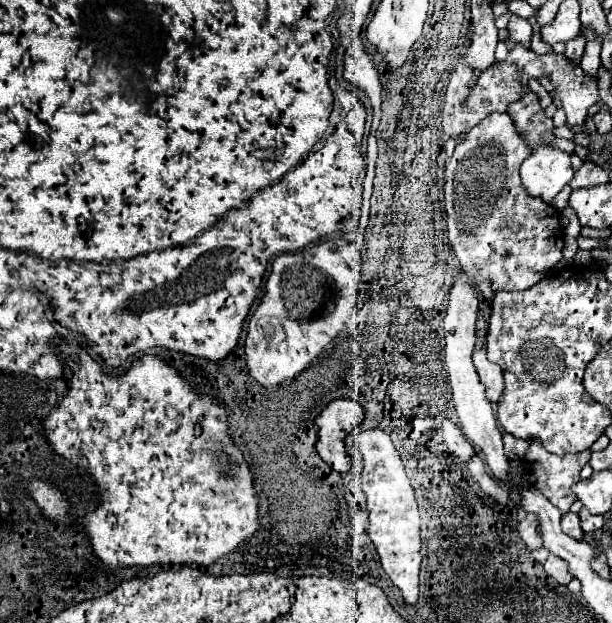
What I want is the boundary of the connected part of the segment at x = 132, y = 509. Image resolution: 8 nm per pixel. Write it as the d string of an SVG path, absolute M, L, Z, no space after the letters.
M77 343L61 345L61 353L63 353L63 361L73 371L73 377L69 381L69 391L67 391L65 399L45 419L45 437L57 455L69 459L71 463L75 463L79 467L89 469L89 473L95 477L95 483L99 487L99 495L101 495L103 503L93 513L87 513L85 519L79 519L79 527L85 529L85 533L91 537L93 553L105 565L109 565L109 567L151 567L151 565L163 565L163 563L173 563L173 565L195 563L195 565L207 567L213 561L217 561L219 557L235 551L239 543L249 539L259 529L259 521L257 521L259 499L255 497L253 477L251 477L251 471L249 471L241 451L237 447L233 447L231 437L227 435L227 409L223 405L219 405L209 395L199 397L197 393L193 393L193 389L189 389L189 385L185 385L185 381L181 381L181 377L177 377L177 369L173 369L171 365L161 361L161 357L145 355L139 361L135 361L125 375L113 377L113 375L103 373L101 367L97 365L97 361L93 361L87 355L87 351L83 347L79 347Z

